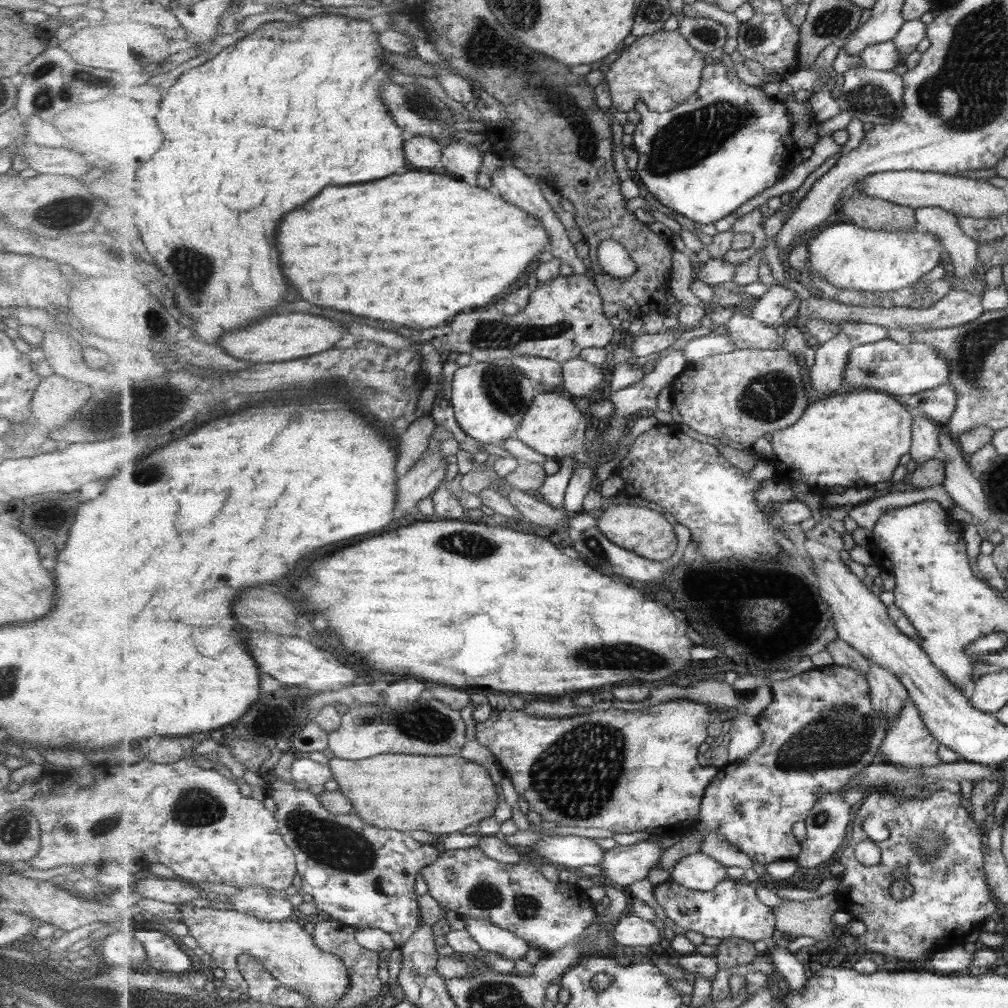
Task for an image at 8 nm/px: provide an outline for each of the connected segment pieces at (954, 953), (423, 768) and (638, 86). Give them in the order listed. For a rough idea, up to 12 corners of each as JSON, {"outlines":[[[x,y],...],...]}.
{"outlines":[[[961,944],[937,950],[931,959],[935,973],[971,972],[975,954]],[[455,756],[333,757],[377,828],[460,833],[493,817],[497,786]],[[678,28],[637,38],[606,72],[613,105],[677,108],[707,58]]]}

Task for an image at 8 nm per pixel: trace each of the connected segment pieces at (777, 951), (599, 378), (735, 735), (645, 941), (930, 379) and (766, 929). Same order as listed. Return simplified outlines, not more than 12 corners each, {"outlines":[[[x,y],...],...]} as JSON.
{"outlines":[[[783,946],[770,957],[788,984],[801,992],[807,984],[805,966]],[[578,356],[563,363],[571,397],[591,398],[603,369]],[[755,716],[731,724],[730,763],[743,762],[763,744]],[[624,915],[612,932],[620,947],[662,943],[663,930]],[[912,340],[857,344],[849,390],[899,398],[949,383],[950,361]],[[657,879],[657,903],[685,931],[771,941],[774,910],[749,882],[712,892]]]}

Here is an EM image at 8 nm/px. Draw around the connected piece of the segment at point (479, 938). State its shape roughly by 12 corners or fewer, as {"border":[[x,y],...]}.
{"border":[[461,917],[483,951],[525,959],[531,944],[485,920]]}

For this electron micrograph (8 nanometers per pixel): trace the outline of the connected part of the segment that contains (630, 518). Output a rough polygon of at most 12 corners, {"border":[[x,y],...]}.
{"border":[[611,505],[595,524],[649,560],[677,550],[673,524],[641,506]]}

